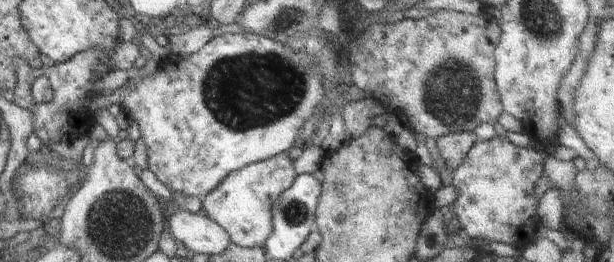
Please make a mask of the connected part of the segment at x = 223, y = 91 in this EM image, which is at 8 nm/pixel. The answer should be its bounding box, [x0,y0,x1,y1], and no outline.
[119,33,327,198]

